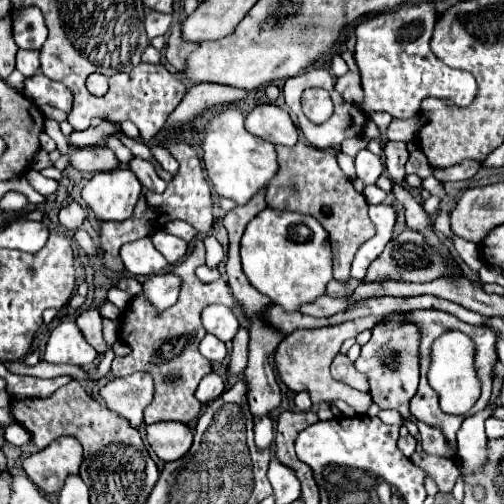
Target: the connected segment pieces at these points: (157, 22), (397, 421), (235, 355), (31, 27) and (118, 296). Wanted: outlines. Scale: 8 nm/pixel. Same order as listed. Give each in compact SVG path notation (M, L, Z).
M151 11L145 19L145 29L147 29L149 39L153 39L157 35L165 35L169 31L169 25L171 25L171 15L165 15L165 13Z
M381 409L381 411L379 411L379 419L381 419L383 423L389 423L389 425L391 425L391 423L393 423L393 425L399 425L399 427L403 425L403 423L401 423L401 415L399 415L397 409L385 409L385 411Z
M239 327L233 339L233 351L231 351L231 363L229 363L229 369L233 375L241 373L247 365L247 345L249 345L249 331L245 327Z
M37 7L23 9L19 15L13 17L13 37L21 49L39 51L47 39L47 27L43 15Z
M111 289L109 291L109 301L113 305L117 305L119 309L127 309L129 303L131 303L131 295L125 293L125 291L121 291L121 289Z

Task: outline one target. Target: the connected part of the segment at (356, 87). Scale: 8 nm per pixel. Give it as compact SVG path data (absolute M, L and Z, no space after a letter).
M347 71L343 77L337 77L337 85L335 89L343 95L343 99L351 105L361 105L361 81L359 81L359 73Z

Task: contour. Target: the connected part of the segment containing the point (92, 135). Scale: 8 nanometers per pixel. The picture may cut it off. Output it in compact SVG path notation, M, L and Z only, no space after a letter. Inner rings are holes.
M103 121L99 127L89 127L85 131L73 131L69 135L69 143L73 147L95 147L99 145L107 135L113 135L113 133L119 133L119 125L117 123L109 123L109 121Z

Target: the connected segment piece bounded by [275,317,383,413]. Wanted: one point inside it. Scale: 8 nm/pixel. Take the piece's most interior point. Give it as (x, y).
(303, 358)

